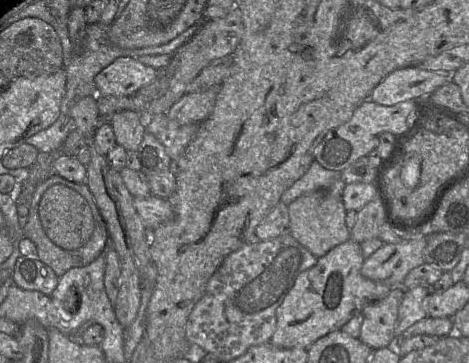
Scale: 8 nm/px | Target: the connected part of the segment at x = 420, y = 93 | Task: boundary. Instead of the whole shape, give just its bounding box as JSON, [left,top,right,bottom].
[370,67,451,106]

